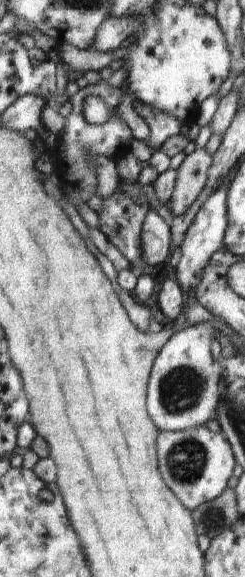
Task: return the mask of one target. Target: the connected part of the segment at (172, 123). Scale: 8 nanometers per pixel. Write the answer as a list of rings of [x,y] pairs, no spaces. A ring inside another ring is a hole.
[[[135,102],[135,110],[138,111],[139,116],[143,117],[151,130],[146,143],[153,150],[159,150],[167,138],[171,138],[173,135],[180,135],[180,128],[183,128],[183,124],[176,116],[161,112],[161,110],[157,110],[157,108],[147,104],[141,104],[141,102]]]

